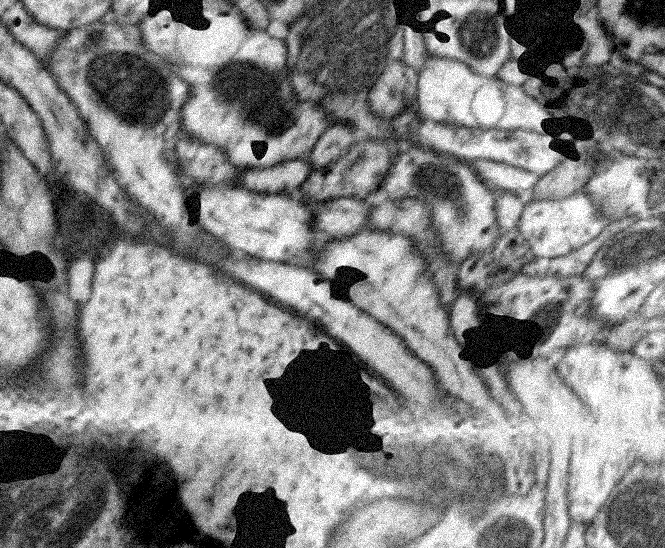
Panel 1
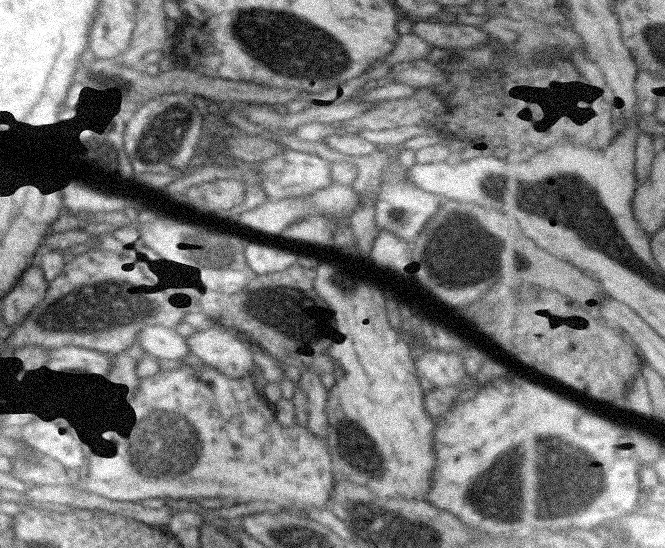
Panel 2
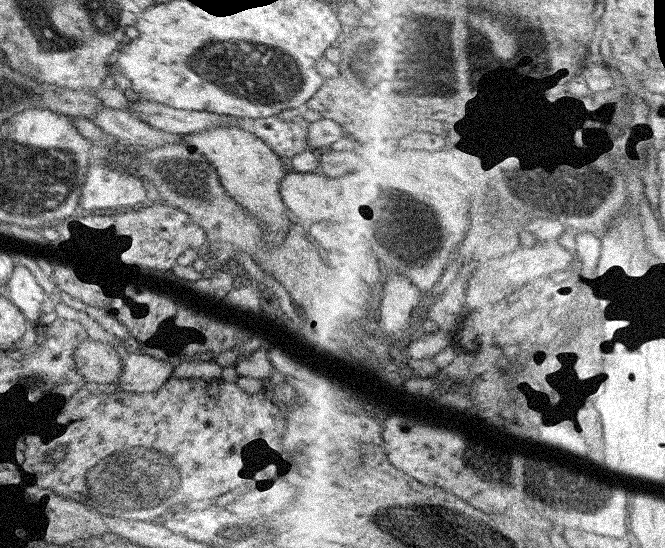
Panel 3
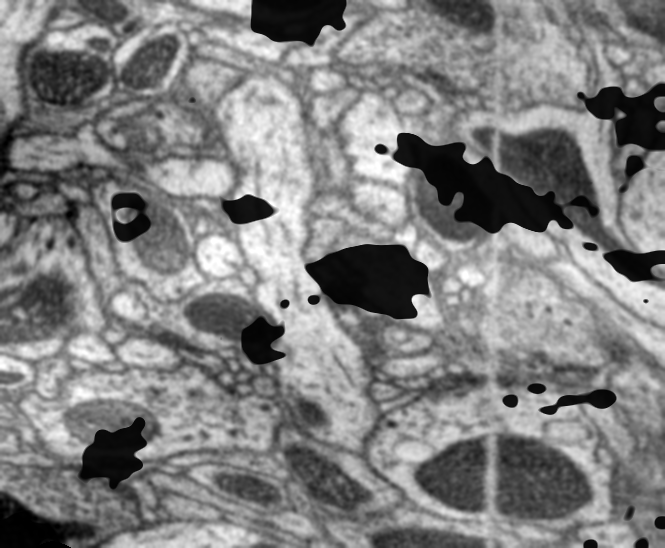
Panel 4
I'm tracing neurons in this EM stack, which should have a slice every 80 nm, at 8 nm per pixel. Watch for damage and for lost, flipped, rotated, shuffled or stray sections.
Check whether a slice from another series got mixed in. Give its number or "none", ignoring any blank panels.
1

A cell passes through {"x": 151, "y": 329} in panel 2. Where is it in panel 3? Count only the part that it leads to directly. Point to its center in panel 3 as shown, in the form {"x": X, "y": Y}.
{"x": 98, "y": 364}

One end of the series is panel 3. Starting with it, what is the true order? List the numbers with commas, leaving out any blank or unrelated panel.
3, 4, 2

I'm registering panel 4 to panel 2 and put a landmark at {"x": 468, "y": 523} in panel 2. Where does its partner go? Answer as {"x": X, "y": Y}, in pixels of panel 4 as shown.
{"x": 422, "y": 502}

